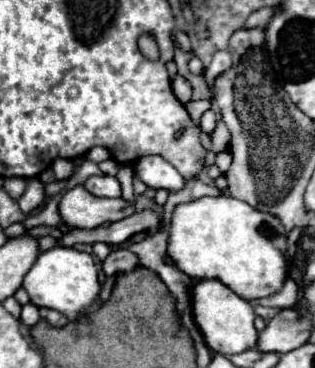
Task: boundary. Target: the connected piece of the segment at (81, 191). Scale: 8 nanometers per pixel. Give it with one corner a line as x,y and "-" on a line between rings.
84,187
70,189
60,201
60,215
66,225
78,229
96,229
102,223
114,223
130,217
136,211
136,205
116,197
96,197

